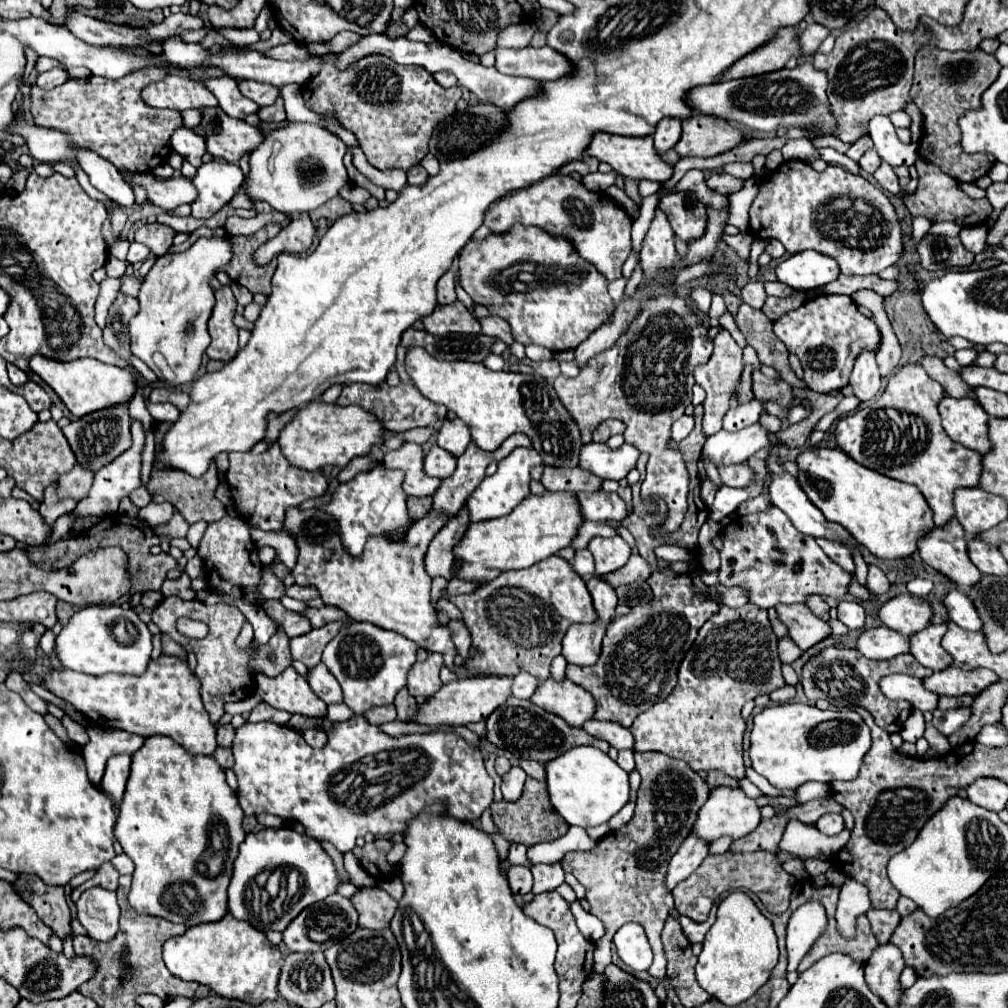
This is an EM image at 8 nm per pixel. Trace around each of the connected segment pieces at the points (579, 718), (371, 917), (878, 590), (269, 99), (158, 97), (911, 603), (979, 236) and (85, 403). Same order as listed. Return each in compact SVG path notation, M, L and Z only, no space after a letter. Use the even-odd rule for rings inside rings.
M552 678L544 680L530 700L536 706L562 716L570 726L582 726L592 718L596 708L592 694L568 678L560 682L552 682Z
M378 886L372 888L358 888L358 892L350 898L352 906L360 912L358 926L360 928L386 928L396 912L398 902Z
M868 564L868 580L866 580L866 588L872 594L884 594L890 588L890 582L886 578L886 574L876 566L876 564Z
M240 80L238 88L246 98L254 100L258 106L274 104L274 100L278 98L278 92L280 92L272 84L260 84L260 82L252 82L252 80Z
M170 74L164 76L160 82L146 86L142 90L142 100L154 108L170 108L178 112L218 104L214 94L206 90L200 82Z
M900 594L890 600L886 600L878 612L884 626L910 636L930 624L932 608L926 600L912 596L912 594Z
M984 224L966 226L966 228L960 232L960 240L962 240L962 244L964 244L970 252L974 252L974 254L984 250L986 236L988 236L988 230L986 230L986 226L984 226Z
M36 356L30 358L30 370L36 372L48 386L56 390L56 394L62 398L66 408L74 416L84 416L90 414L92 410L102 410L106 406L114 406L120 402L128 402L136 390L136 384L132 376L112 364L96 362L94 358L76 358L72 362L54 362L52 358Z

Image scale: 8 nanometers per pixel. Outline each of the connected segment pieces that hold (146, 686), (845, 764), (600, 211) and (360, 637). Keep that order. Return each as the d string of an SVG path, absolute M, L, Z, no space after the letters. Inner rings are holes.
M162 654L158 660L148 664L148 670L142 676L86 676L72 670L52 670L48 676L44 676L44 682L52 694L68 700L86 716L94 718L100 714L112 724L118 724L120 730L140 736L164 734L192 754L212 754L218 746L216 726L212 726L210 716L200 700L200 684L184 660Z
M780 704L768 706L754 716L754 728L750 732L750 760L752 768L764 776L778 790L796 790L804 782L824 782L834 780L854 780L860 774L866 750L870 748L870 728L864 724L858 712L852 710L820 710L808 704Z
M548 176L530 188L506 196L486 212L484 224L494 234L508 234L516 224L522 224L540 226L550 234L566 236L578 254L592 262L608 280L620 276L622 264L630 254L632 218L618 204L614 204L606 192L592 192L570 176Z
M354 622L356 626L342 626L342 630L328 642L322 654L322 662L328 666L328 670L336 676L336 680L342 686L344 692L344 704L354 712L354 714L364 714L366 710L372 710L376 706L392 704L394 696L398 694L400 688L406 686L406 674L416 662L416 642L404 638L402 634L396 634L392 630L380 630L378 626L362 626L368 622Z

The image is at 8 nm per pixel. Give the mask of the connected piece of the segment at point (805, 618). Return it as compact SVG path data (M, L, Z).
M776 606L776 612L780 614L780 618L784 618L790 638L802 650L808 650L830 634L828 622L816 618L806 606Z

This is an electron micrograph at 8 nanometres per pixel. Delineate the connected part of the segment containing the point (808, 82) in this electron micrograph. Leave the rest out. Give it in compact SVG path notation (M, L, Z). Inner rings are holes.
M802 60L796 68L774 70L772 74L760 74L756 78L740 78L730 82L712 82L708 86L696 86L688 94L688 102L696 106L698 114L716 116L730 124L740 124L756 132L776 134L780 126L784 130L798 128L806 132L812 140L824 136L836 136L836 116L832 114L826 98L828 76L816 70L812 60Z

